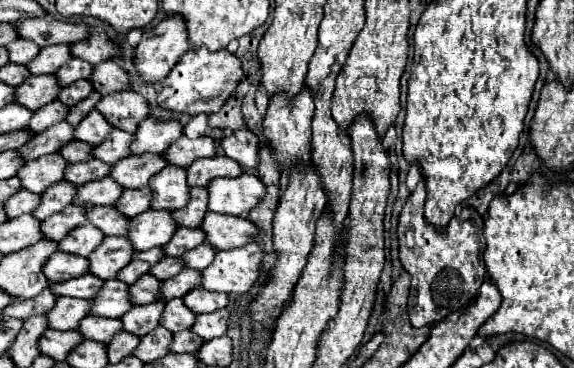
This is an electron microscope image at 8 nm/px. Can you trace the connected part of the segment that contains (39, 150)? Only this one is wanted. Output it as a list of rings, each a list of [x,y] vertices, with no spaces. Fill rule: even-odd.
[[[64,121],[64,123],[58,123],[50,129],[46,129],[44,133],[40,133],[38,137],[34,137],[32,141],[28,141],[22,151],[18,149],[20,155],[28,157],[28,159],[36,159],[36,157],[42,157],[46,153],[56,153],[62,149],[62,145],[70,143],[74,139],[74,127]]]

